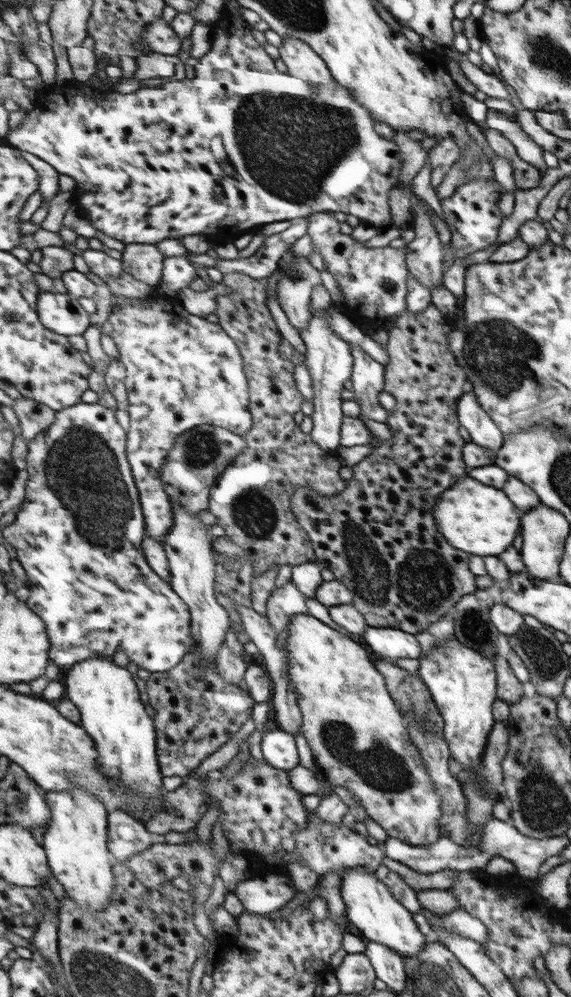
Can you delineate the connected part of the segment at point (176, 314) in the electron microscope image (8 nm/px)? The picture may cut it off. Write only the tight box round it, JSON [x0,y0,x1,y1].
[101,297,253,545]

